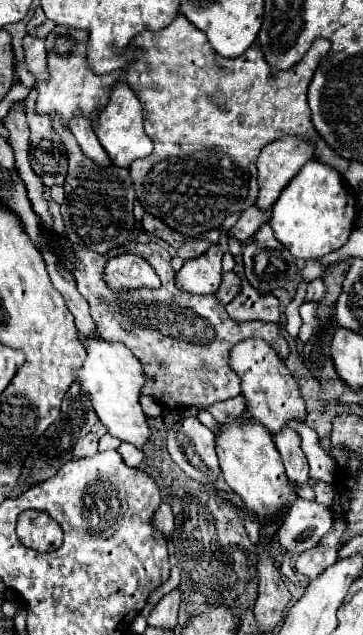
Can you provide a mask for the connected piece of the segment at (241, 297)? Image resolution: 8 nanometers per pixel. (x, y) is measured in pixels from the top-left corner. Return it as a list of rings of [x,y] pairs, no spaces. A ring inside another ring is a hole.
[[[237,261],[233,267],[235,275],[241,277],[241,293],[227,305],[227,313],[233,321],[279,321],[279,301],[271,293],[257,293],[245,277],[243,265]]]

